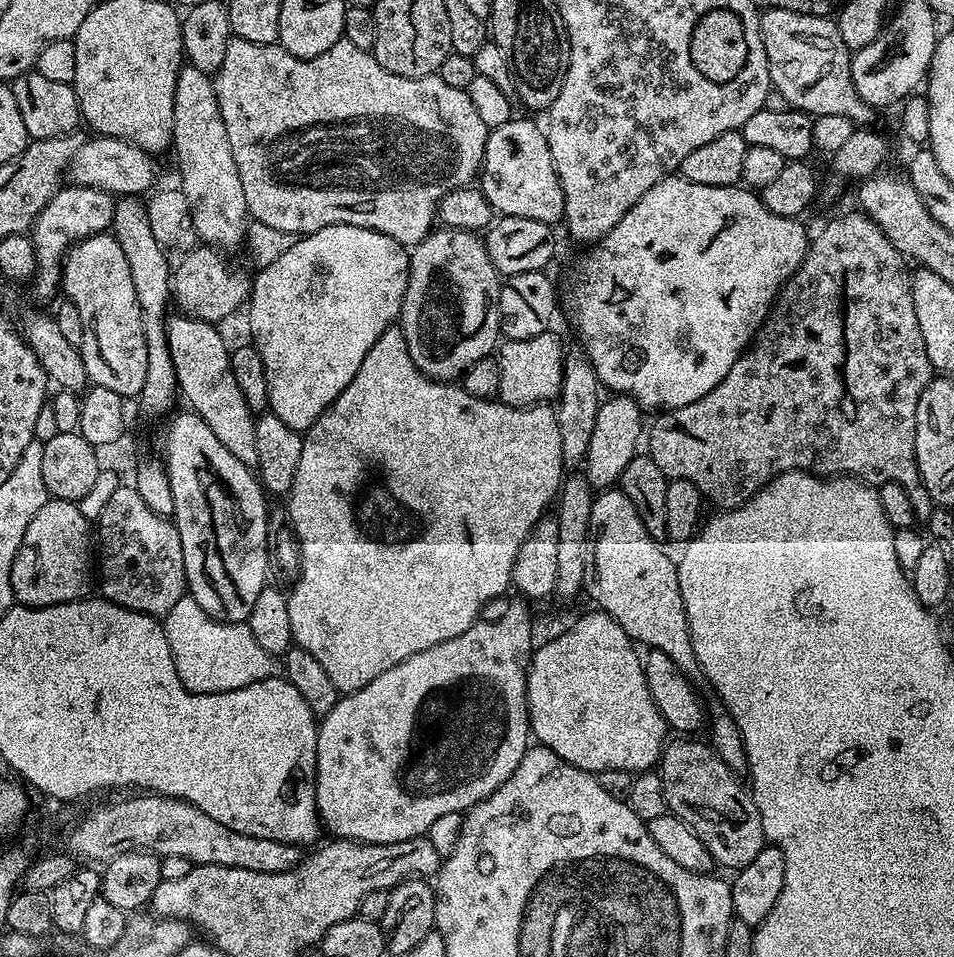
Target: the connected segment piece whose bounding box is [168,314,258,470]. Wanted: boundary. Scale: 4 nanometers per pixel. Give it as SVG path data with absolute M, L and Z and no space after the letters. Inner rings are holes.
M172 314L168 318L168 345L170 362L174 362L174 374L179 395L189 409L210 426L214 438L238 458L246 467L258 469L258 445L254 439L256 416L254 410L242 398L238 382L234 382L234 370L230 370L230 344L220 337L221 329L193 316Z

